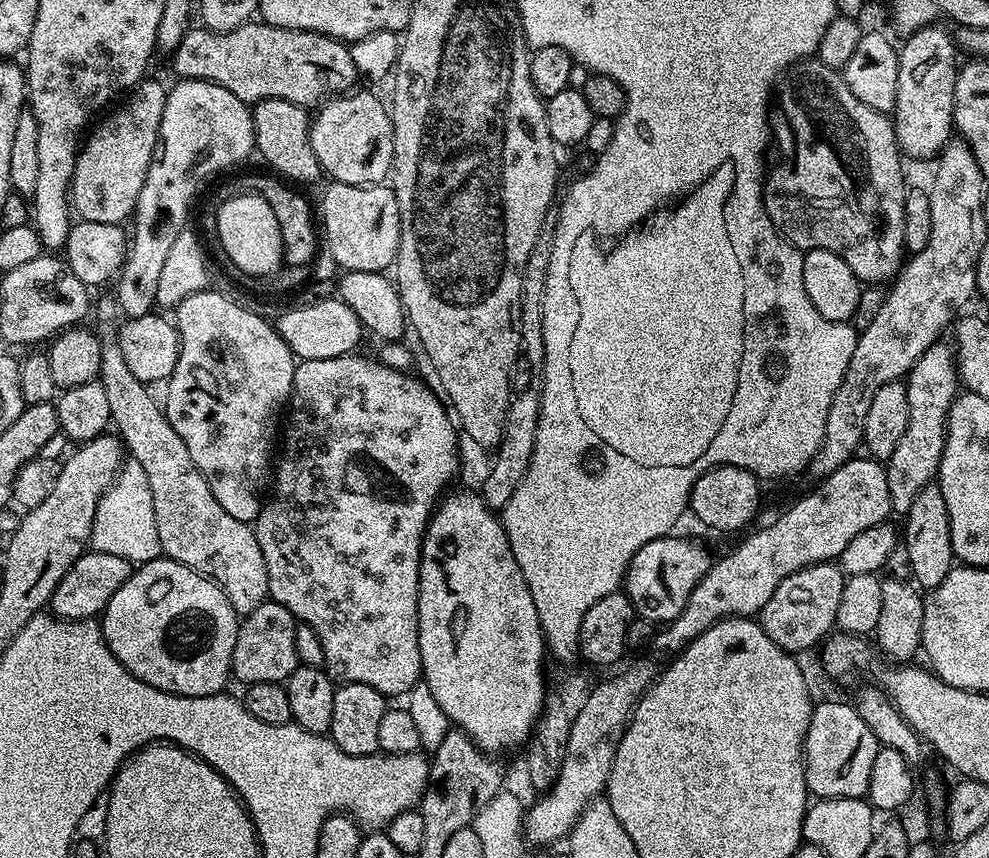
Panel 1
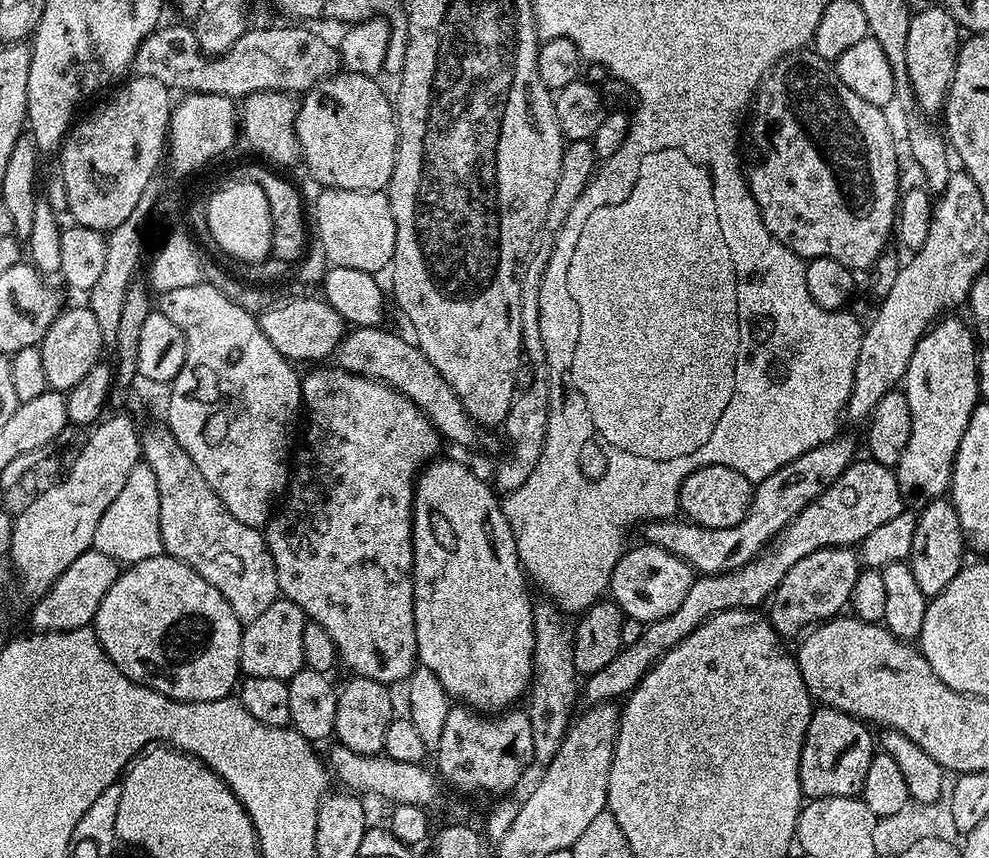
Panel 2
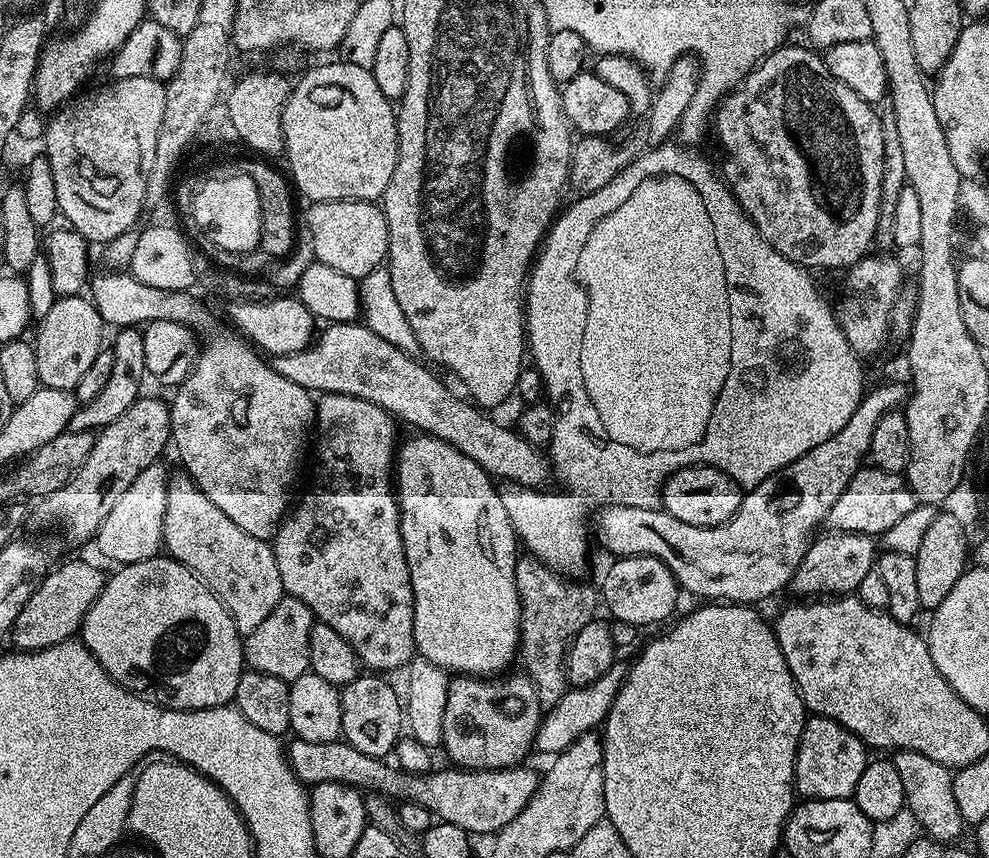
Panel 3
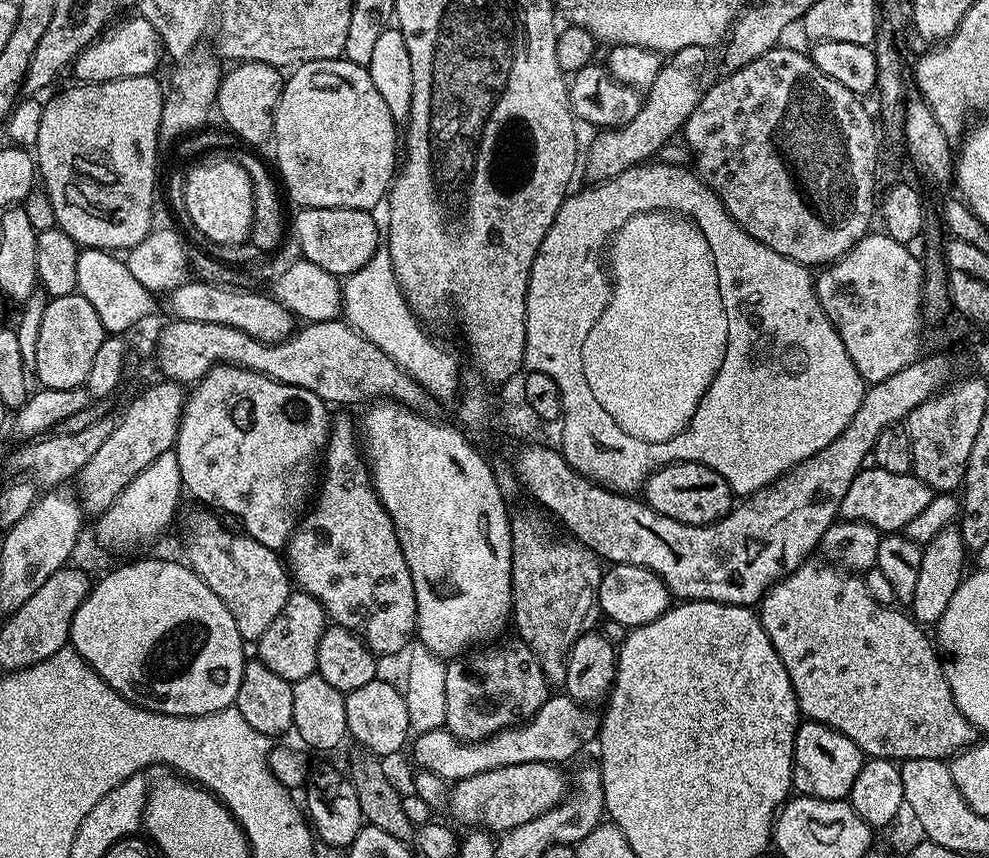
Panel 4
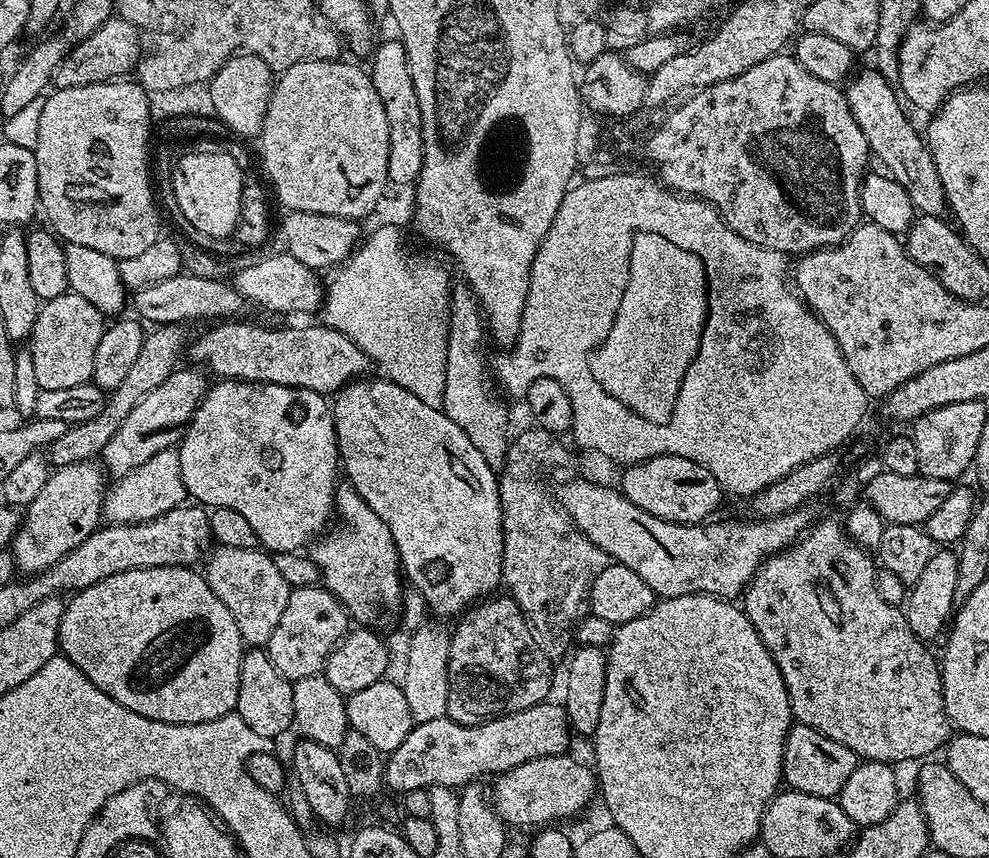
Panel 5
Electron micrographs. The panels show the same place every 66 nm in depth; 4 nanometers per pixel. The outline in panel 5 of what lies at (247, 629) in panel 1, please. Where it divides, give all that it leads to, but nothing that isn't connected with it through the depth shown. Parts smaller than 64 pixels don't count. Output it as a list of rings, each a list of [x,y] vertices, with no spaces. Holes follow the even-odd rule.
[[[296,586],[293,587],[290,598],[286,598],[286,610],[282,613],[274,634],[270,634],[266,651],[270,662],[274,662],[278,669],[278,674],[282,674],[287,680],[319,676],[323,673],[326,658],[349,631],[350,617],[339,598],[323,586]]]

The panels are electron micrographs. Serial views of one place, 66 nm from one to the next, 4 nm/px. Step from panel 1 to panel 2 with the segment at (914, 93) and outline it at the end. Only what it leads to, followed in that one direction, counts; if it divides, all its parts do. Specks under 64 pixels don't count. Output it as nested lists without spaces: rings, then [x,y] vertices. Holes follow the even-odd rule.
[[[933,6],[911,13],[910,30],[906,34],[906,70],[908,85],[912,88],[915,107],[924,112],[939,113],[948,96],[952,72],[962,43],[962,29],[945,8]],[[961,35],[961,36],[960,36]]]

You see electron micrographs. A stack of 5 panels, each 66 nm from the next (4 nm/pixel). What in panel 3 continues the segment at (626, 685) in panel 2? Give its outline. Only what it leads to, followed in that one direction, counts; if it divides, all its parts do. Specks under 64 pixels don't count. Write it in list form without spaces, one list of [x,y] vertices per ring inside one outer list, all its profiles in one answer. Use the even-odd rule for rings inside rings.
[[[864,466],[854,474],[854,478],[850,478],[846,490],[838,494],[838,502],[830,506],[826,524],[833,532],[857,532],[863,536],[880,538],[886,530],[890,530],[890,526],[895,526],[906,514],[910,514],[917,503],[915,494],[901,473]],[[617,662],[610,666],[610,670],[606,670],[606,674],[602,674],[602,678],[598,678],[598,682],[592,682],[582,688],[569,687],[568,693],[543,715],[540,728],[536,732],[535,751],[559,754],[587,732],[596,732],[608,719],[608,712],[614,706],[614,698],[618,698],[629,669],[627,663],[624,665],[623,662]]]

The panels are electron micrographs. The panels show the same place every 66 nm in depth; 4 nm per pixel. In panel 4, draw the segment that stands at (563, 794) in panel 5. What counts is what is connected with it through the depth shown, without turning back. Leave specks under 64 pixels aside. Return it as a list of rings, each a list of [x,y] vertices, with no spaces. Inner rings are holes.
[[[522,762],[498,770],[486,770],[465,780],[455,781],[448,794],[447,811],[464,826],[479,826],[493,834],[503,834],[530,822],[546,810],[558,806],[570,791],[570,780],[564,777],[565,769],[542,762]]]

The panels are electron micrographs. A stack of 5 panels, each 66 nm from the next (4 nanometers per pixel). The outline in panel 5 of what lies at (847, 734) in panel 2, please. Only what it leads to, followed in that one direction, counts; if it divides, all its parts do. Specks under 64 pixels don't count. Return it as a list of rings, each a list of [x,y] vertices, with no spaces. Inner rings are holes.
[[[793,723],[788,731],[784,747],[783,783],[793,792],[814,794],[827,800],[839,797],[842,786],[850,774],[854,774],[858,758],[850,746],[842,746],[842,742],[834,742],[834,738],[826,738],[826,734],[818,734],[805,724]]]

